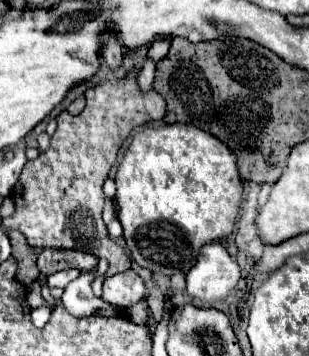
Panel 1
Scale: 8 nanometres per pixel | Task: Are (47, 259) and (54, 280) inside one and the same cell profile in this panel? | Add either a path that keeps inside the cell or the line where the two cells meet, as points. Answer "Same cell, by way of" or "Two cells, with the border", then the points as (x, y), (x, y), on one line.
Two cells, with the border (46, 278), (48, 276), (51, 276), (52, 274), (57, 274), (58, 272), (71, 269), (79, 270), (81, 273)

